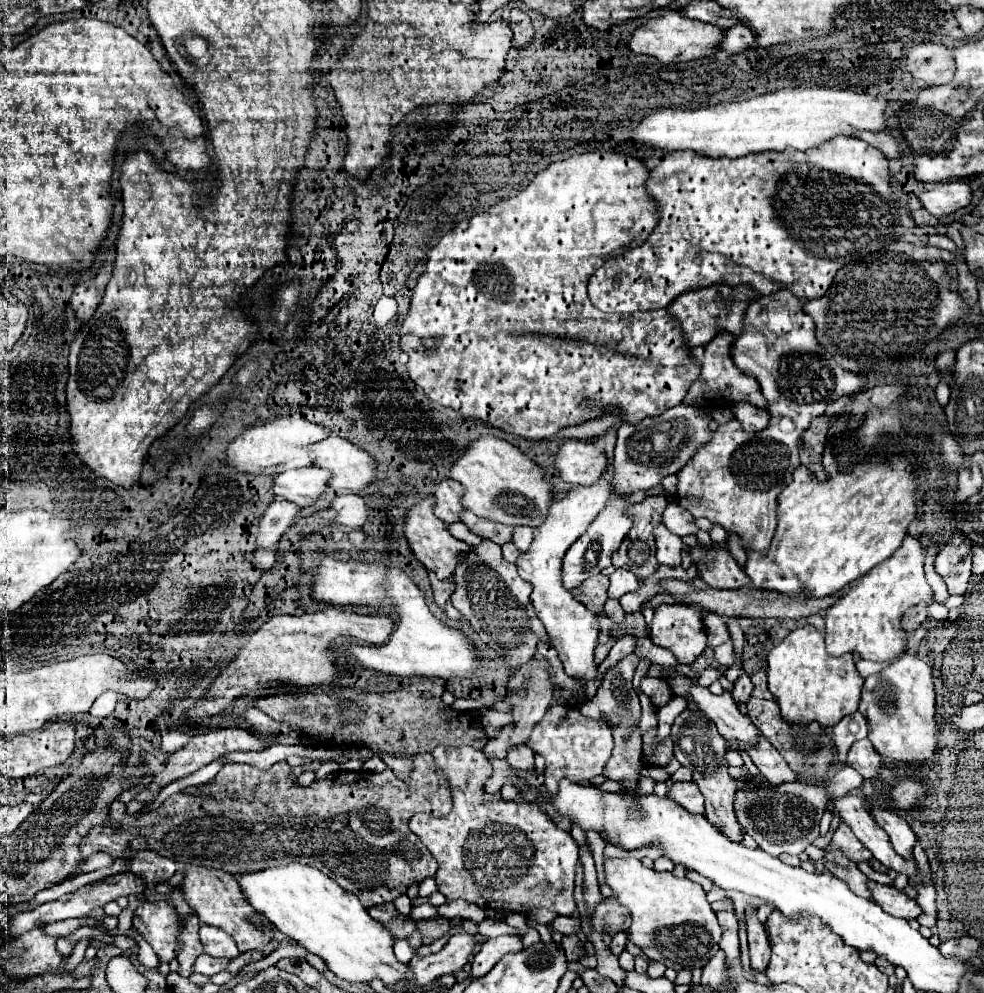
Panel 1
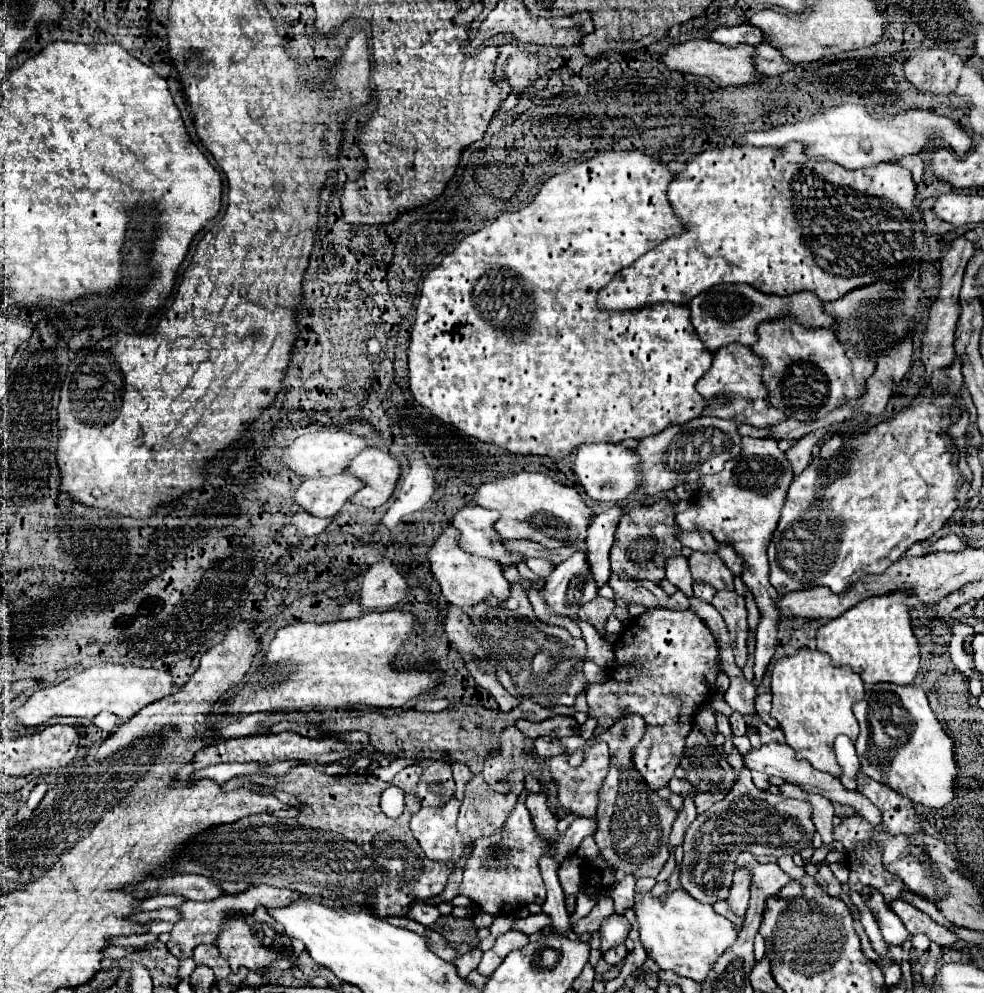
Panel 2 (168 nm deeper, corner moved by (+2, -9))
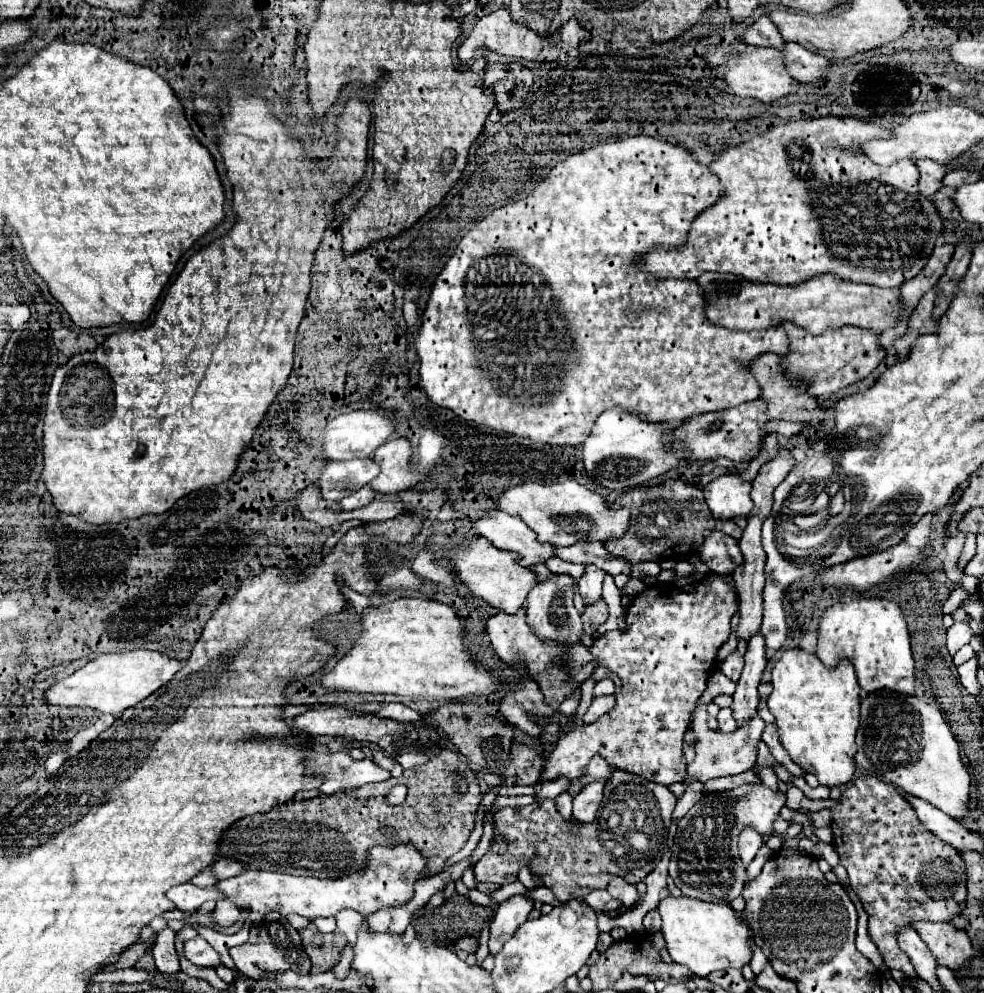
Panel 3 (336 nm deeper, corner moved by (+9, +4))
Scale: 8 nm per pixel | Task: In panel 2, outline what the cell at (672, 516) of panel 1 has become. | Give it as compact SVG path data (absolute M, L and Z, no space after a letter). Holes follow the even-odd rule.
M682 532L678 536L678 540L682 542L682 546L692 548L696 552L710 552L716 554L718 552L718 542L714 536L710 536L708 532Z

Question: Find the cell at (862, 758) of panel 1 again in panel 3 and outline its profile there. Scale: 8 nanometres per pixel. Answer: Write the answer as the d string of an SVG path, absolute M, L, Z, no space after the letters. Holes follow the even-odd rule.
M861 775L861 777L857 777L857 779L853 781L853 787L847 787L847 789L843 791L841 799L837 801L837 805L831 807L831 815L833 815L833 821L831 821L833 847L835 847L835 851L837 851L839 857L841 857L841 865L847 869L847 875L849 875L849 881L851 881L853 891L861 897L863 909L865 909L867 915L869 915L869 937L871 937L871 941L877 945L877 949L879 949L879 953L881 953L881 957L883 957L883 961L887 963L889 969L899 969L899 971L903 971L905 975L915 977L915 969L913 969L913 965L909 963L909 957L897 947L895 931L897 931L899 927L911 925L911 921L951 921L953 915L959 915L959 913L961 913L961 909L965 907L965 881L967 881L967 877L965 877L965 865L963 865L961 857L957 855L957 851L955 851L951 845L947 845L947 843L941 841L937 835L933 835L931 831L925 829L925 825L919 821L915 809L913 809L913 807L909 805L909 801L897 791L895 785L885 783L885 781L881 781L881 779L877 779L877 777L871 777L871 775Z

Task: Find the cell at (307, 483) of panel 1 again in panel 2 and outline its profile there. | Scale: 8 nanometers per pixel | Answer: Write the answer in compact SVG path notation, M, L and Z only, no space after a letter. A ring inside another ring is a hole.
M346 472L338 476L308 478L296 490L294 500L302 508L306 508L306 512L320 518L328 518L336 516L360 488L364 488L364 482Z

